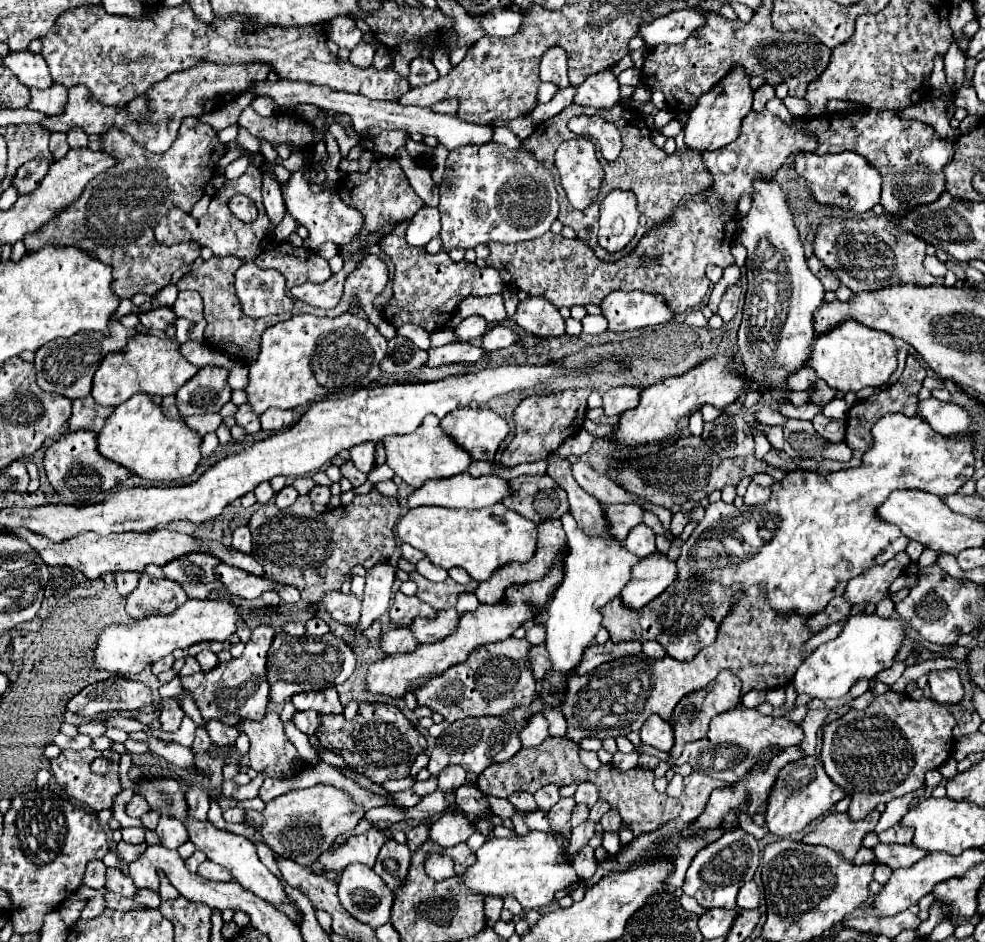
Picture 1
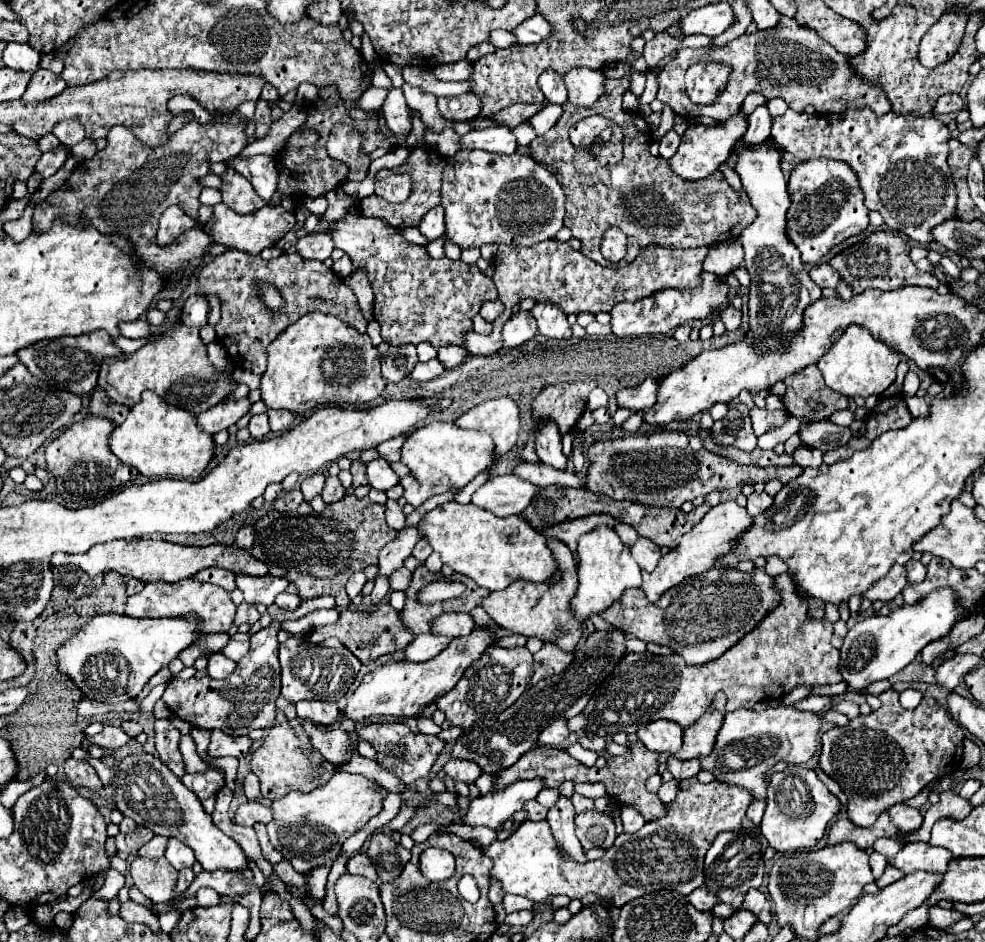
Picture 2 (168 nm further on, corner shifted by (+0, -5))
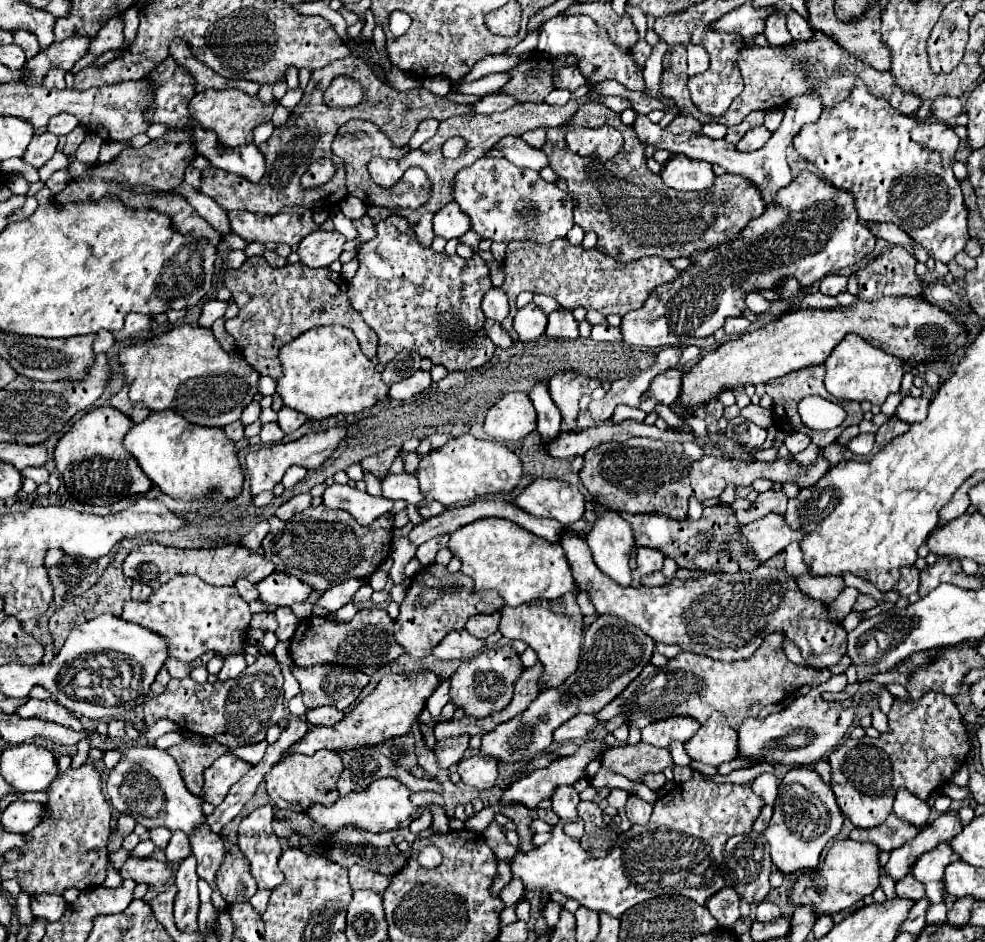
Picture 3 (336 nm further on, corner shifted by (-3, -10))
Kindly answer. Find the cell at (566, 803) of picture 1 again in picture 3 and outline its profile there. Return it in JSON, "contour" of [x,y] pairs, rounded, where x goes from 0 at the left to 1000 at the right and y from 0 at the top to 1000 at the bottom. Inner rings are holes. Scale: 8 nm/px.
{"contour":[[[569,834],[560,845],[560,860],[566,864],[569,870],[585,873],[587,870],[587,862],[585,862],[587,851],[589,851],[587,841],[581,834]]]}

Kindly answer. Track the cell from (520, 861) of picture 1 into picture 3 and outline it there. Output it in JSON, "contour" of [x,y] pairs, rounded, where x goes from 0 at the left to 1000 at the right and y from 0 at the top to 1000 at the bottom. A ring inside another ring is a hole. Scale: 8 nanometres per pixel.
{"contour":[[[707,820],[703,828],[688,832],[684,841],[672,845],[664,854],[662,868],[656,877],[644,875],[638,883],[629,885],[627,896],[615,911],[599,911],[597,904],[591,902],[589,894],[573,885],[573,873],[570,872],[558,881],[558,892],[554,896],[544,898],[538,904],[526,902],[518,911],[520,930],[528,932],[536,947],[571,947],[573,951],[589,958],[589,962],[601,964],[603,968],[613,966],[623,975],[629,975],[638,964],[672,949],[698,951],[709,960],[717,960],[717,955],[737,938],[729,921],[737,892],[745,885],[759,885],[774,856],[776,851],[761,839],[761,832],[725,832]]]}

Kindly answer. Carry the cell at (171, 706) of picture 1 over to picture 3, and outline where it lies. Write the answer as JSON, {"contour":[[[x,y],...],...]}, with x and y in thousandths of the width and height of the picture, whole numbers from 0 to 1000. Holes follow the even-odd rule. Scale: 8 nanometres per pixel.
{"contour":[[[187,786],[187,788],[171,794],[171,800],[181,809],[189,837],[195,843],[203,845],[207,815],[211,815],[219,805],[229,800],[229,796],[225,796],[225,790],[219,790],[219,788],[213,788],[213,792],[209,792],[209,790],[201,792],[197,788]]]}

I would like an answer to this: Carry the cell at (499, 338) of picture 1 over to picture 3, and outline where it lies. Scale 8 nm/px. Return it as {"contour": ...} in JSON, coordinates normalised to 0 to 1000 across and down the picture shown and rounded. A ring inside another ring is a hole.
{"contour":[[[538,321],[536,325],[532,325],[524,331],[522,350],[526,352],[528,363],[546,361],[554,350],[554,333],[542,321]]]}

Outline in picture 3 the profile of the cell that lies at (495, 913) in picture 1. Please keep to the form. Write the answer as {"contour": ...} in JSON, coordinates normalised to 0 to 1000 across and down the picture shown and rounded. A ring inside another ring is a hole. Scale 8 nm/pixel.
{"contour":[[[508,913],[506,915],[506,926],[502,930],[502,936],[499,936],[499,949],[508,949],[510,943],[514,943],[520,934],[520,926],[518,926],[518,919],[516,919],[516,913]]]}

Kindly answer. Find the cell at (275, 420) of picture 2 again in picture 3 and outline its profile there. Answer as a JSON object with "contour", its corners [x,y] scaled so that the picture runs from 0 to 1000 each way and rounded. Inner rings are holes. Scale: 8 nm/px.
{"contour":[[[288,431],[288,433],[282,437],[282,452],[288,456],[288,461],[294,461],[294,459],[303,456],[309,448],[311,448],[309,439],[305,439],[305,437],[296,435],[296,433],[290,433],[290,431]]]}

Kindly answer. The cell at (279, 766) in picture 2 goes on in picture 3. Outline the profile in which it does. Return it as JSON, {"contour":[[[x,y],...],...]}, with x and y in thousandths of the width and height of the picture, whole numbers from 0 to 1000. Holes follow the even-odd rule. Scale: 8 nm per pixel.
{"contour":[[[323,796],[317,803],[309,803],[309,800],[292,800],[292,803],[288,803],[268,824],[268,830],[270,830],[270,841],[272,841],[274,849],[282,858],[309,862],[315,851],[337,854],[343,847],[341,828],[343,828],[345,822],[347,822],[345,803],[341,798],[335,798],[335,796]]]}

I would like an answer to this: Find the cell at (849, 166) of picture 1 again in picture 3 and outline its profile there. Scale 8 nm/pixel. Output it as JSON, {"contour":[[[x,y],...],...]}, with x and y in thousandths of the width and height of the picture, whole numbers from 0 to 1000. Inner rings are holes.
{"contour":[[[816,180],[802,193],[802,197],[790,204],[788,219],[780,219],[772,231],[761,234],[747,255],[743,255],[741,259],[733,259],[731,263],[721,268],[703,270],[705,282],[701,287],[694,287],[694,291],[680,301],[666,304],[666,308],[658,314],[652,327],[634,333],[629,344],[631,361],[642,367],[676,369],[682,367],[682,357],[690,359],[692,355],[696,355],[705,359],[717,359],[735,346],[735,338],[751,335],[751,331],[757,327],[755,323],[757,312],[770,310],[774,306],[784,308],[794,295],[800,293],[812,297],[816,306],[824,304],[839,291],[851,289],[863,280],[869,280],[879,270],[885,270],[887,257],[889,251],[871,231],[869,210],[863,204],[845,197],[841,191]]]}

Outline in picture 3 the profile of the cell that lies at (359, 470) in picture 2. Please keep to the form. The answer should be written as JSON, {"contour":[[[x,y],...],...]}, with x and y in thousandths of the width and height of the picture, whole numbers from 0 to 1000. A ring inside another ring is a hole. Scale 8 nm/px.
{"contour":[[[399,473],[386,480],[386,482],[380,482],[380,484],[374,484],[370,486],[365,493],[368,493],[368,499],[370,503],[380,503],[380,505],[386,510],[392,505],[395,497],[397,496],[400,486],[406,481],[406,473]]]}

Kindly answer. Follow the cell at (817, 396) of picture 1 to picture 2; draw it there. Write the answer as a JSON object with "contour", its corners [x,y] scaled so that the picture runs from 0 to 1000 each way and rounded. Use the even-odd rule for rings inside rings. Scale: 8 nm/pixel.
{"contour":[[[821,387],[809,394],[807,398],[801,398],[799,402],[795,402],[795,407],[799,409],[799,415],[793,424],[799,438],[805,443],[813,443],[821,449],[838,447],[846,438],[862,432],[862,424],[858,419],[848,417],[836,407],[836,398],[829,392],[829,387]],[[819,424],[829,424],[838,432],[831,436],[825,436],[819,432]]]}

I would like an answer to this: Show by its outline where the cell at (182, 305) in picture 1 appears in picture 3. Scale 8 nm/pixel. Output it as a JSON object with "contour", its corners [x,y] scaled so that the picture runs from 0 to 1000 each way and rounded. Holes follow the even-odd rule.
{"contour":[[[213,318],[213,321],[209,321],[209,323],[205,325],[205,333],[203,333],[201,344],[213,348],[213,346],[229,331],[229,327],[231,327],[231,321],[223,321],[223,318]]]}

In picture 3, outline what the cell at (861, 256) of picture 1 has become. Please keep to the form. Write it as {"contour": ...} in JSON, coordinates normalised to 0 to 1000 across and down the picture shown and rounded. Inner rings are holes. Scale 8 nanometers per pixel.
{"contour":[[[908,261],[908,263],[902,263],[897,268],[893,268],[881,280],[877,280],[877,282],[873,282],[869,287],[869,297],[871,297],[871,304],[873,304],[871,316],[873,318],[891,318],[893,314],[928,314],[928,316],[936,316],[936,310],[938,310],[940,301],[930,293],[928,285],[930,285],[928,270],[922,268],[916,261]]]}

